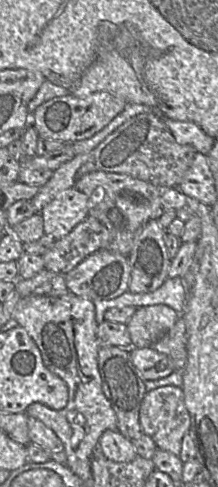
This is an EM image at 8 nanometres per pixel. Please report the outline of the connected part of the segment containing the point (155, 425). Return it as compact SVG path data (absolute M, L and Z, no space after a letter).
M164 386L147 392L141 403L139 421L142 432L153 439L157 448L179 455L183 437L192 426L182 388Z

